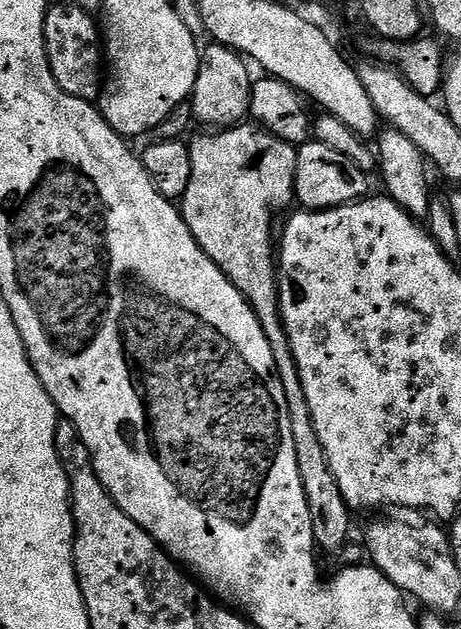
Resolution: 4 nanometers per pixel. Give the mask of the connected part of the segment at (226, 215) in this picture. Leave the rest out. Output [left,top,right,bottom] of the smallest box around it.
[181,125,353,551]

